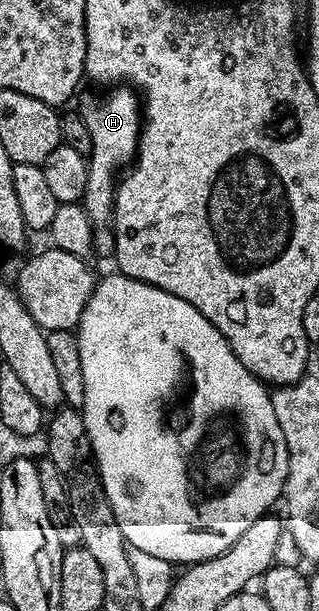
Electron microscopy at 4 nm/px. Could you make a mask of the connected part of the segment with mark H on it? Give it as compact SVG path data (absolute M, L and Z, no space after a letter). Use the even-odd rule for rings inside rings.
M114 87L107 93L110 93L107 97L84 98L82 109L80 108L80 116L84 123L88 123L88 131L92 135L92 151L88 158L88 183L84 187L80 204L94 225L94 253L109 258L114 252L114 231L111 225L114 220L116 182L137 154L144 113L140 108L139 94L133 88Z

